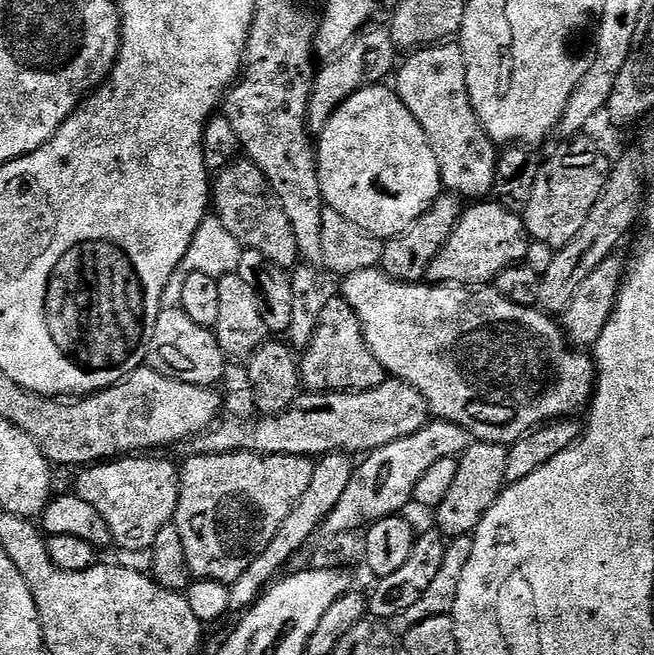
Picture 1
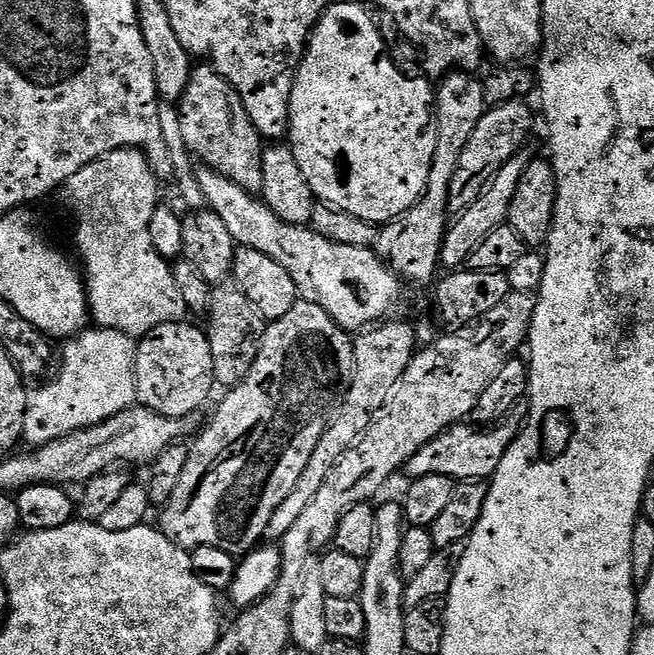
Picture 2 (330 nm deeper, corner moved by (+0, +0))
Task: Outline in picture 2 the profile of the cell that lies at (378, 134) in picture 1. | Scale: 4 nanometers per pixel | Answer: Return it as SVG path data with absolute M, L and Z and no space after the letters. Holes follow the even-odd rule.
M333 2L320 16L316 29L308 40L304 57L299 70L294 73L296 81L290 98L290 118L288 119L287 143L294 150L294 158L298 158L298 166L302 166L302 174L306 174L306 182L310 182L310 190L321 204L329 204L331 208L342 210L346 214L354 214L354 218L362 218L366 222L383 226L396 220L406 210L410 210L420 201L426 190L426 182L430 178L430 162L434 162L434 146L438 142L438 126L436 125L436 94L431 84L423 75L416 77L403 76L400 68L384 53L384 40L372 21L373 13L360 4L340 4Z

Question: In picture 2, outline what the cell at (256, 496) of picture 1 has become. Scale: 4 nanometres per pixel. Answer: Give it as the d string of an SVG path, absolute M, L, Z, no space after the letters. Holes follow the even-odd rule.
M300 298L290 310L290 314L271 321L265 327L264 337L260 343L258 358L254 362L252 373L225 395L228 397L221 402L220 409L212 416L212 425L204 433L201 431L195 437L197 440L190 444L186 468L182 470L182 478L178 481L178 487L175 488L174 494L170 494L167 504L163 505L161 512L164 513L161 514L160 521L158 521L158 527L164 536L185 550L217 548L233 554L247 554L253 551L263 541L260 539L266 536L278 506L282 506L282 502L286 502L286 494L290 494L290 490L294 490L294 486L298 486L298 478L302 478L302 470L306 470L306 466L314 454L314 446L318 446L318 438L322 438L322 434L326 434L326 430L332 425L332 417L339 412L340 403L350 390L350 382L354 378L355 369L356 345L353 337L345 329L338 327L334 318L330 318L330 314L326 314L326 310L322 310L322 306L311 304L309 300Z

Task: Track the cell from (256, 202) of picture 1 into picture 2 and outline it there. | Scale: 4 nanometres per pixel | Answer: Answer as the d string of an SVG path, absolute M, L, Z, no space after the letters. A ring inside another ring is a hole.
M200 62L193 67L186 94L178 105L181 116L183 137L186 146L201 165L213 168L218 174L238 182L242 190L253 194L263 193L262 154L266 144L260 131L250 122L246 106L222 74L207 62Z

